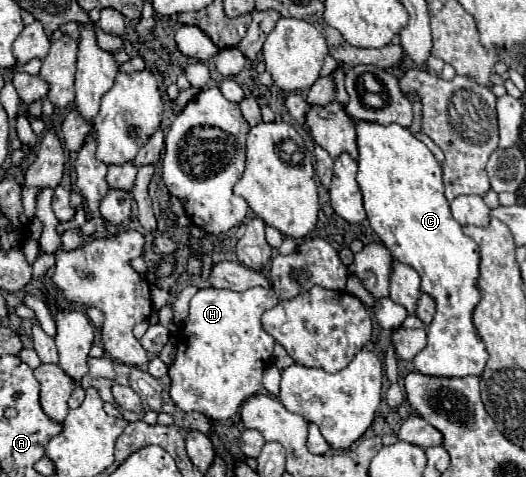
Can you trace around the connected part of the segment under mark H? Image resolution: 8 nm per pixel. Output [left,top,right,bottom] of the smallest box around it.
[169,287,279,421]

